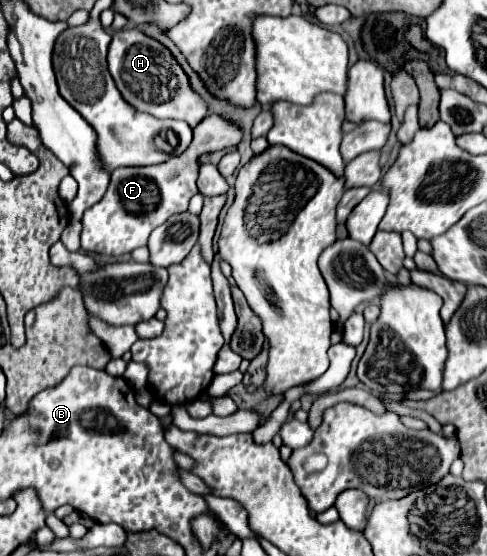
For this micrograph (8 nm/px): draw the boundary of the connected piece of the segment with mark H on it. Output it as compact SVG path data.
M138 29L114 33L108 49L108 69L122 97L138 111L146 111L160 119L180 119L190 127L196 127L196 123L206 117L206 103L190 89L188 77L178 61L162 43L146 37Z

